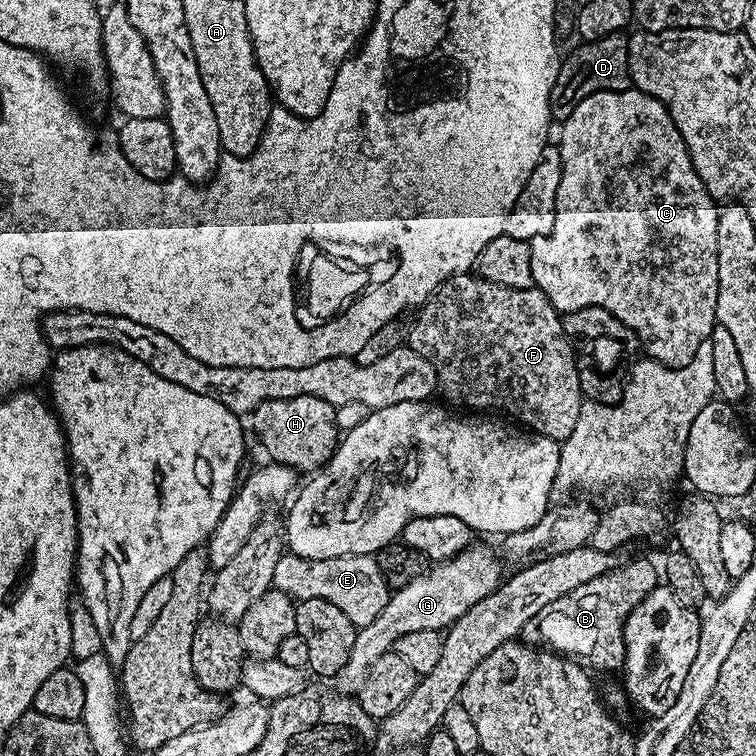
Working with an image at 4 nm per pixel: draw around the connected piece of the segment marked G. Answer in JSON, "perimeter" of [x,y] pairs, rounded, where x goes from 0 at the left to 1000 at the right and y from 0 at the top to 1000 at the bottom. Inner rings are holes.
{"perimeter":[[[626,720],[601,739],[575,745],[542,772],[522,779],[515,787],[513,796],[500,817],[481,831],[472,832],[463,870],[442,897],[443,911],[452,918],[472,917],[489,881],[505,865],[522,856],[526,843],[542,837],[544,833],[590,833],[630,796],[648,787],[661,771],[661,741],[643,722]]]}

